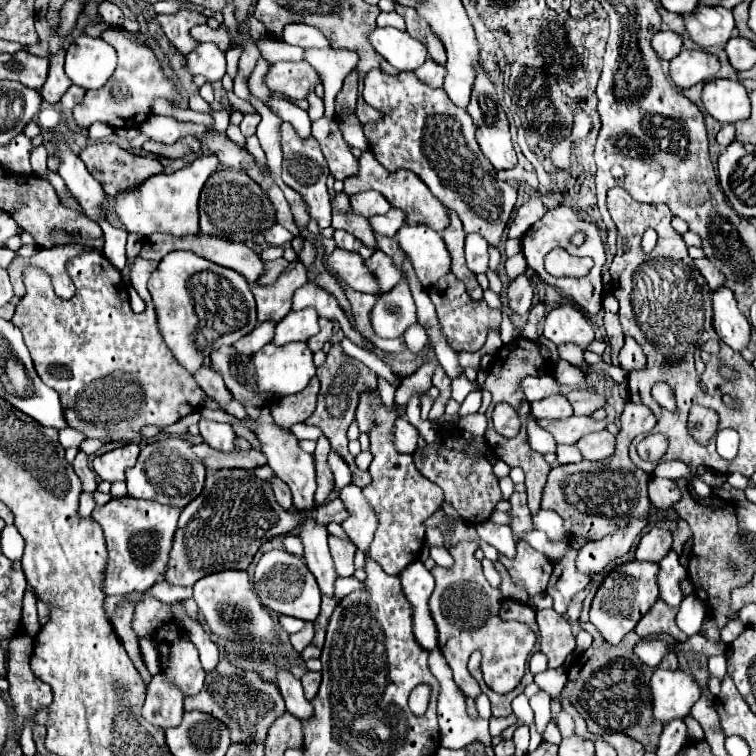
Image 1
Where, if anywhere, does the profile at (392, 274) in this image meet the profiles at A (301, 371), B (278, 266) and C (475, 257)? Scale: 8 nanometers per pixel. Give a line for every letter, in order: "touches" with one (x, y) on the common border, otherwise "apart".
A: apart
B: apart
C: apart

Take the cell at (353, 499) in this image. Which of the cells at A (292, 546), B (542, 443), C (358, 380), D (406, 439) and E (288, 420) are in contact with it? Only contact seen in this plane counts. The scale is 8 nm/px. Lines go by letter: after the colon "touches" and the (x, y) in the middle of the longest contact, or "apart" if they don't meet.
A: apart
B: apart
C: touches (356, 485)
D: apart
E: apart

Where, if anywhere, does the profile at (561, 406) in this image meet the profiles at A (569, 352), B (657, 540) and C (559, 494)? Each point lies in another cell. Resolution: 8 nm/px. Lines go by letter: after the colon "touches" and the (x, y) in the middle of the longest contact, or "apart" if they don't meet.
A: apart
B: apart
C: apart

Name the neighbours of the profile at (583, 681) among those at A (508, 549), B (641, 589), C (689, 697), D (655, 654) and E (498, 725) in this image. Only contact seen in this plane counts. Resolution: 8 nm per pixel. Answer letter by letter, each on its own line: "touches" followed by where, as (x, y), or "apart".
A: apart
B: touches (604, 638)
C: touches (651, 700)
D: touches (639, 659)
E: apart

